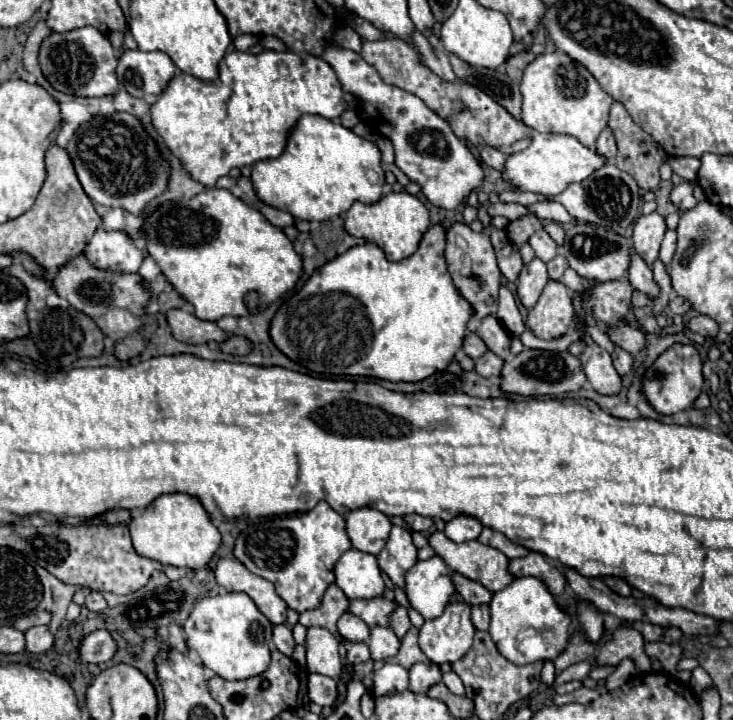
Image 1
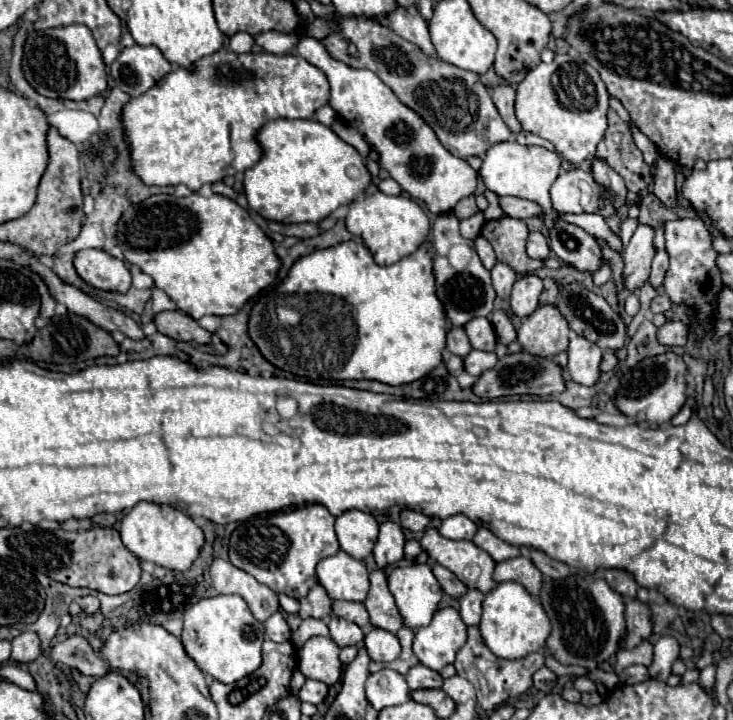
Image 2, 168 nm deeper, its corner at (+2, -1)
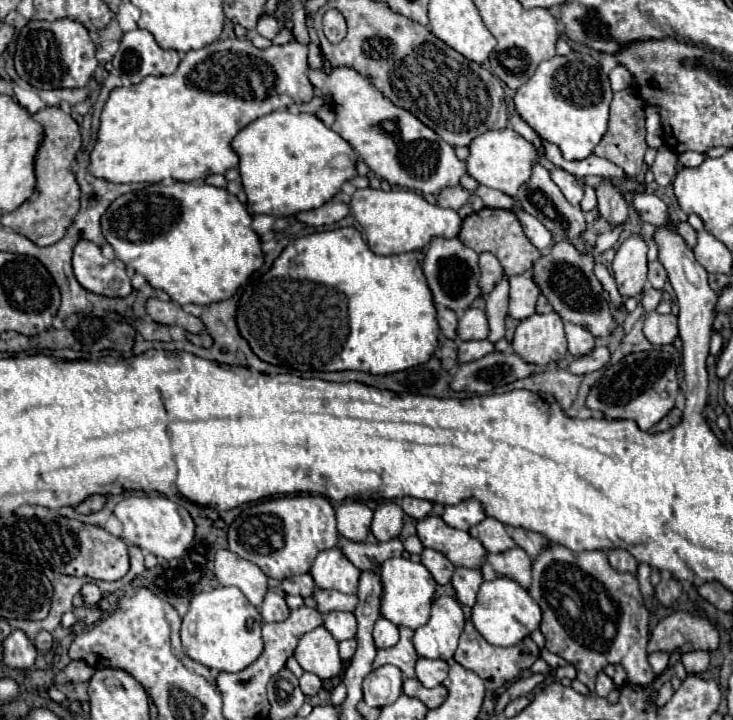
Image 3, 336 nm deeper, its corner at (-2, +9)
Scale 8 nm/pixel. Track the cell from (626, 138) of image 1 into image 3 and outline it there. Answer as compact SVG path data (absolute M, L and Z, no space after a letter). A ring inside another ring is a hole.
M630 88L620 90L614 94L610 104L610 122L608 132L600 140L600 144L594 148L594 154L600 158L606 158L620 166L628 178L634 178L644 168L644 152L646 146L646 130L644 130L644 100Z

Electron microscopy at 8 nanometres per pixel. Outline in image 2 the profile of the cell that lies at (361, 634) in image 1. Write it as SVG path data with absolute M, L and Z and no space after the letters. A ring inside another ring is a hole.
M332 616L328 628L330 628L332 640L342 648L344 646L360 646L364 640L364 632L354 622L348 622L344 618Z

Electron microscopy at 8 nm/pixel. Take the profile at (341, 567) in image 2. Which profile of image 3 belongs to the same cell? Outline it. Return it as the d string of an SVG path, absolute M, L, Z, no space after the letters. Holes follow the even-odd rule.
M338 548L322 550L310 568L310 576L314 578L316 588L338 590L344 594L356 592L358 572L360 570L354 568L354 564L350 564L350 560L346 560Z

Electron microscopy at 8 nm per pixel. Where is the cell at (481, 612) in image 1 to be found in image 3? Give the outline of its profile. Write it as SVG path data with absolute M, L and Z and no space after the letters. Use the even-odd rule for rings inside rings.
M456 566L454 576L452 576L452 584L454 584L458 600L472 608L476 594L478 594L478 588L482 584L482 574L480 574L480 570L474 570L474 568Z

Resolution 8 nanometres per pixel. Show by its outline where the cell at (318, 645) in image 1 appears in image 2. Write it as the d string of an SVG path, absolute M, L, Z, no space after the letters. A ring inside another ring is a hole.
M312 636L298 652L298 670L306 678L322 680L328 686L342 676L342 662L338 658L340 646L326 636Z

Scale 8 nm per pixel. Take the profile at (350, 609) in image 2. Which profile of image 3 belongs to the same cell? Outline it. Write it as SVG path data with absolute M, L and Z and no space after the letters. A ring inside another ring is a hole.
M314 590L316 608L322 614L328 614L332 610L344 610L354 612L354 604L358 604L358 598L354 594L342 594L334 590Z

